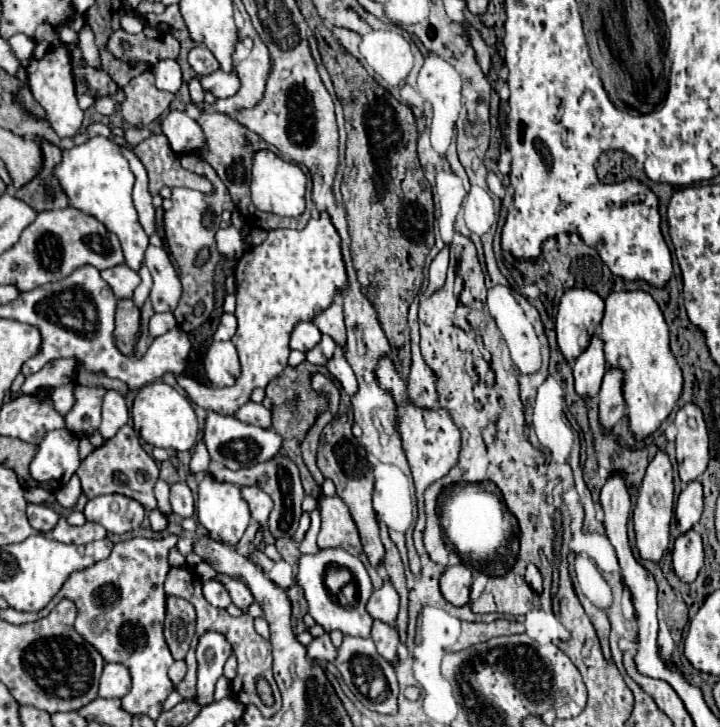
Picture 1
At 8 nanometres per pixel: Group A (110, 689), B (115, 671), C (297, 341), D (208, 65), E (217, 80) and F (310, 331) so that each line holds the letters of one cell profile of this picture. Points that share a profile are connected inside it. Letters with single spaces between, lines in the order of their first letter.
A B
C F
D
E

